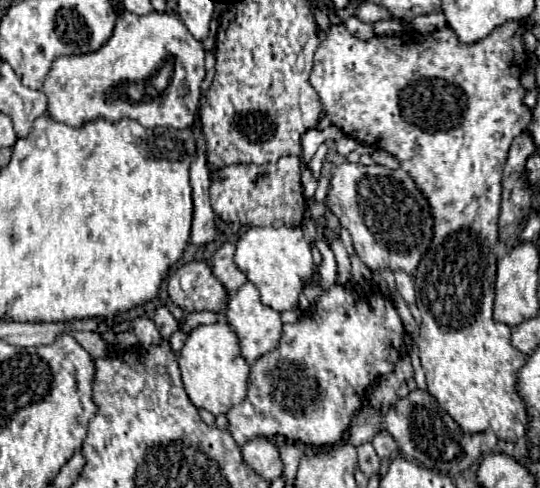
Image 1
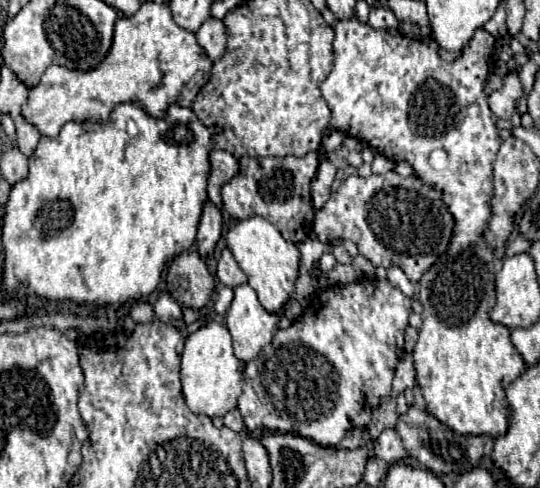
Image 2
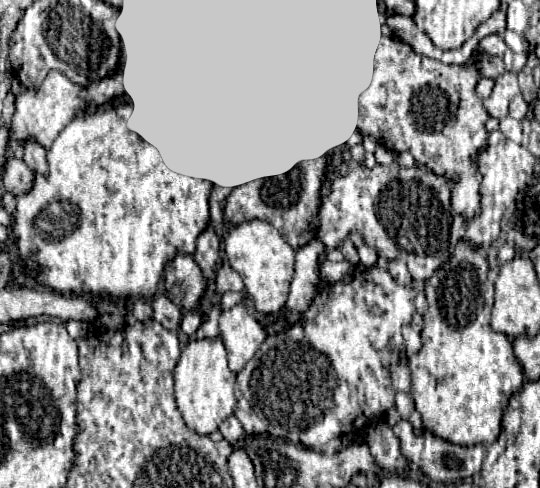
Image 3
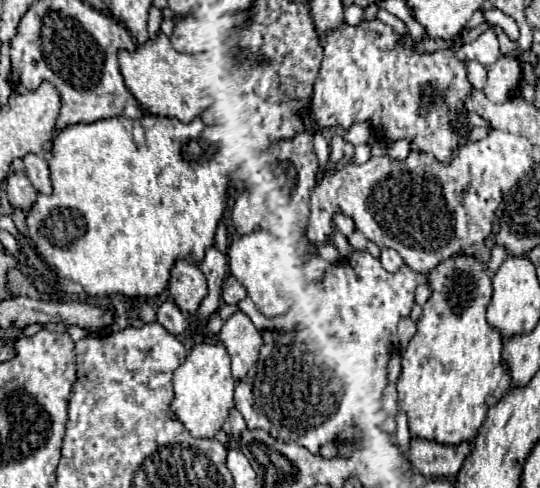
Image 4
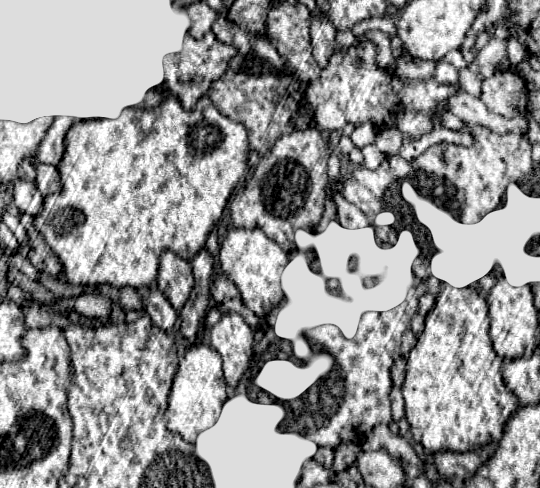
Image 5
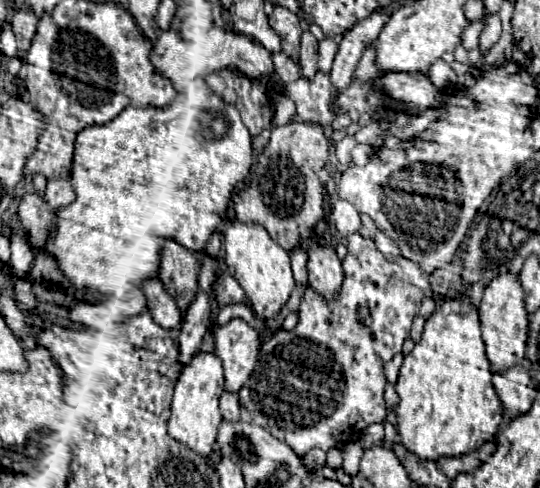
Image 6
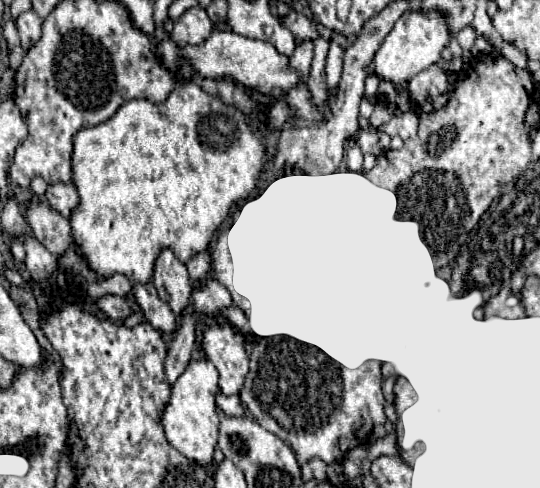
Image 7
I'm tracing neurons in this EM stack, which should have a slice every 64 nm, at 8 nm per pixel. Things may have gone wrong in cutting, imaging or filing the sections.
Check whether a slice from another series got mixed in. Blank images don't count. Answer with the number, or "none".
none

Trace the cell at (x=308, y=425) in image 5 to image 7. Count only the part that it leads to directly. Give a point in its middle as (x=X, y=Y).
(x=317, y=384)

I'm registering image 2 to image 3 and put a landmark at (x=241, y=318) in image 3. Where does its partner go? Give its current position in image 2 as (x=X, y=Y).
(x=242, y=313)

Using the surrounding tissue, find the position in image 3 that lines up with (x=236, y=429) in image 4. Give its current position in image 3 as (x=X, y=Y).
(x=234, y=431)

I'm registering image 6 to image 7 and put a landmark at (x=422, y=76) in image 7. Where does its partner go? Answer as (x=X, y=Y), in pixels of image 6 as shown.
(x=417, y=76)

